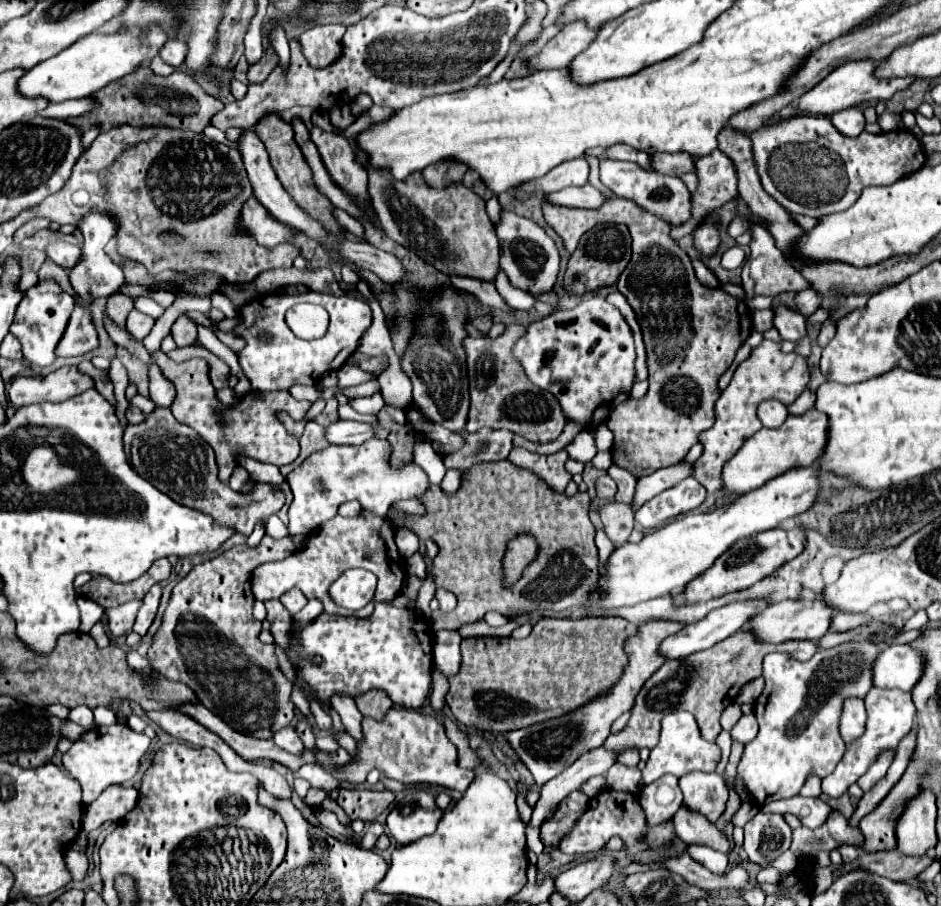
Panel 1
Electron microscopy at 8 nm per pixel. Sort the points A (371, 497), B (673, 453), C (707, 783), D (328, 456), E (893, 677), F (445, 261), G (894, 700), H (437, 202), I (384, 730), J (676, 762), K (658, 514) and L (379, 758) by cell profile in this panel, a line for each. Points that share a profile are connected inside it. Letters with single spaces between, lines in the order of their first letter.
A D
B
C
E
F H
G
I L
J
K

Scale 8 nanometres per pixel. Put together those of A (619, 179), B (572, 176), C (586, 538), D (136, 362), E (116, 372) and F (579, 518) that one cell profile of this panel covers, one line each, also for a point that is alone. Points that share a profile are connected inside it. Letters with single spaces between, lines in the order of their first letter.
A
B
C F
D
E

